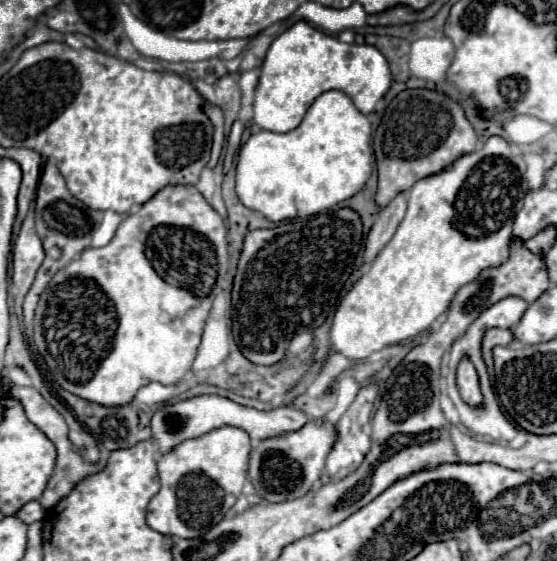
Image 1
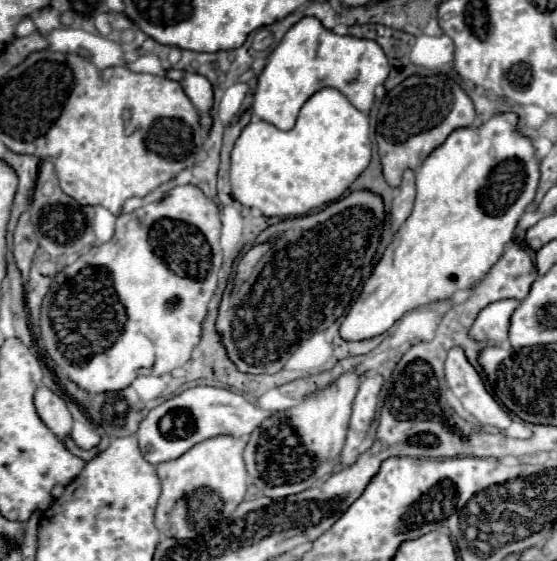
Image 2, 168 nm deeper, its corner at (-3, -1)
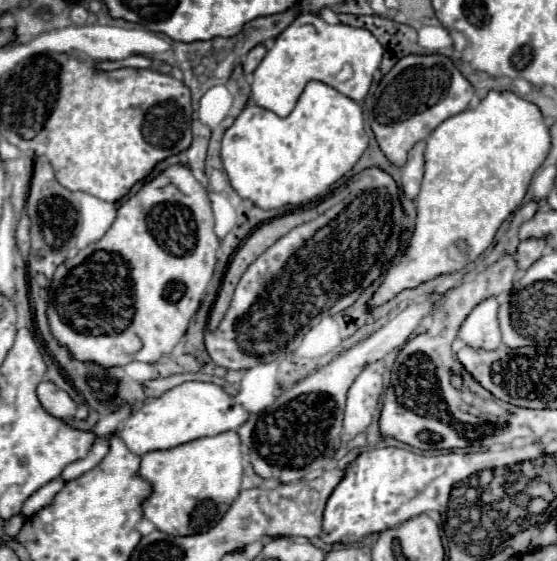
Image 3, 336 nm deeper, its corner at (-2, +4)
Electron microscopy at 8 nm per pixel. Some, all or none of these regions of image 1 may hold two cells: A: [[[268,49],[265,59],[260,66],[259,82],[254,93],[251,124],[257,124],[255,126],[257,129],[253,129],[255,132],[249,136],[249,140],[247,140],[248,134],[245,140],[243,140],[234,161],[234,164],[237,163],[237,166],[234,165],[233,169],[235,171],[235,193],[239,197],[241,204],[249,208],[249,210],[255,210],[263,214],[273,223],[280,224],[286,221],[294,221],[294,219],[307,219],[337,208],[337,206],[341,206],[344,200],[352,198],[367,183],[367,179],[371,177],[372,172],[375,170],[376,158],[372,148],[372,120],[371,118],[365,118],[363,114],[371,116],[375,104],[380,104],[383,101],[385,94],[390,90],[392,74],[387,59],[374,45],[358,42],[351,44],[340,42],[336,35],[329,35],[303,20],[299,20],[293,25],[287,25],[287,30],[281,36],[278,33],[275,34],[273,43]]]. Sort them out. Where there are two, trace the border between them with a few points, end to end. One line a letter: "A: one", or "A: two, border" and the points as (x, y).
A: two, border (363, 113), (340, 89), (327, 89), (308, 106), (299, 123), (289, 131), (257, 129)

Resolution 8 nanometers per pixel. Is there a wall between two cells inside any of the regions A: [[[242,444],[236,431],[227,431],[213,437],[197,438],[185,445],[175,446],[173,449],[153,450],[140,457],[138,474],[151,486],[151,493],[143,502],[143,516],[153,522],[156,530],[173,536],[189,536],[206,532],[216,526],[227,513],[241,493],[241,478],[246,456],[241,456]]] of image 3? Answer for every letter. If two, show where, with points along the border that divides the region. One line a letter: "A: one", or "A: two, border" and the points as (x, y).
A: one

